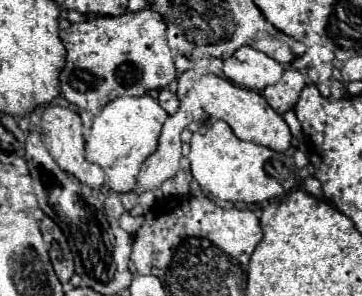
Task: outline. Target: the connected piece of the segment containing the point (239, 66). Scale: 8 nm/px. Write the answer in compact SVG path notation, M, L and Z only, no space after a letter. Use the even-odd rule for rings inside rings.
M250 46L240 48L232 58L224 60L224 76L230 82L252 90L262 90L278 82L278 78L282 78L282 72L284 66L280 62Z

